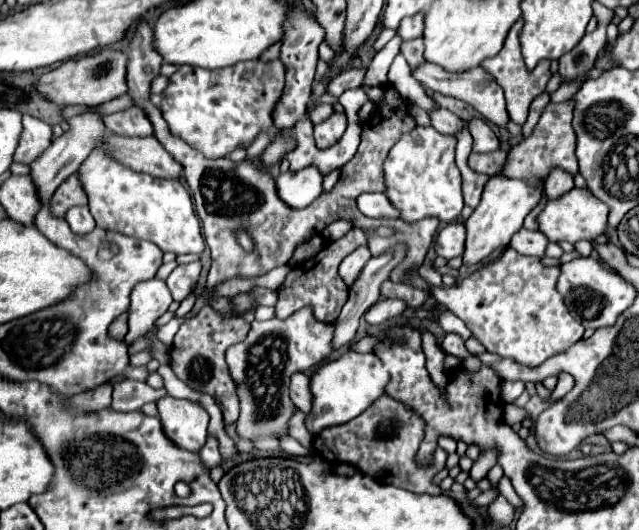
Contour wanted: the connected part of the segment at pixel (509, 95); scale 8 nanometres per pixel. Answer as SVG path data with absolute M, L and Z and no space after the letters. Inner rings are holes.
M518 19L518 21L512 25L512 29L510 29L510 33L508 33L508 37L506 37L506 41L504 41L502 51L500 51L496 57L492 57L492 59L484 59L484 63L482 63L482 67L484 67L484 69L498 81L498 85L504 89L510 119L512 119L514 123L518 123L518 125L524 125L524 121L526 121L526 117L528 117L528 107L530 107L530 103L544 91L544 87L546 87L546 83L548 83L548 79L550 79L551 64L550 61L541 61L534 70L528 71L528 69L526 69L524 59L522 59L522 55L520 55L520 41L518 41L518 33L520 33L522 25L524 25L524 21Z

